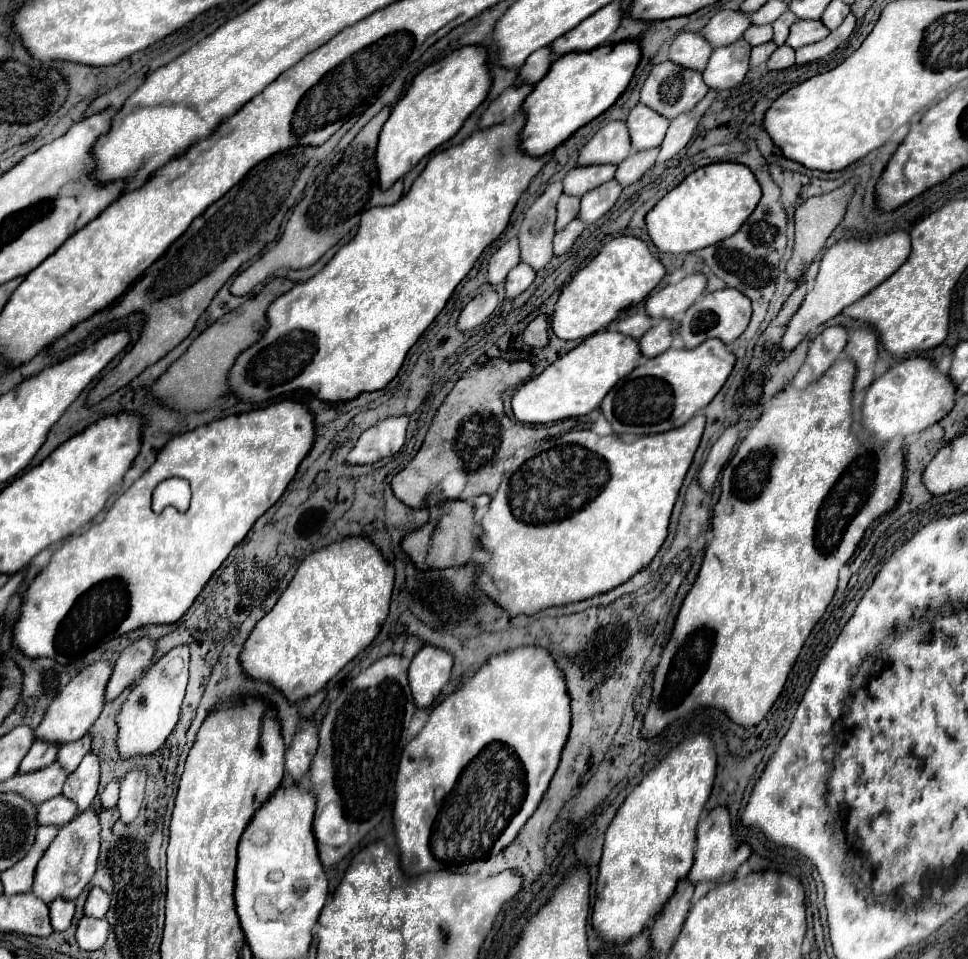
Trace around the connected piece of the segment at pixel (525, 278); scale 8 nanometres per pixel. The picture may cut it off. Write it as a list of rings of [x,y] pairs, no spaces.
[[[520,262],[514,270],[510,270],[508,278],[506,278],[506,298],[516,298],[520,296],[532,282],[534,282],[534,270],[530,270],[530,266],[526,266],[524,262]]]

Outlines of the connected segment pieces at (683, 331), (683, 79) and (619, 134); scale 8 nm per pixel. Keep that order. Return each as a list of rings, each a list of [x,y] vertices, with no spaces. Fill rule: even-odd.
[[[730,288],[716,290],[712,294],[706,294],[704,298],[700,298],[694,306],[686,310],[680,322],[680,336],[686,348],[696,348],[704,340],[710,340],[710,338],[720,338],[722,342],[730,344],[746,330],[750,316],[752,316],[752,306],[744,294],[738,294],[738,290],[730,290]]]
[[[662,62],[654,66],[650,76],[646,78],[642,92],[640,92],[640,104],[656,110],[666,120],[674,120],[676,116],[690,112],[708,92],[708,86],[702,80],[702,74],[696,70],[686,70],[682,66],[674,66],[672,62]]]
[[[610,122],[600,128],[582,148],[578,166],[620,164],[630,154],[630,136],[624,122]]]

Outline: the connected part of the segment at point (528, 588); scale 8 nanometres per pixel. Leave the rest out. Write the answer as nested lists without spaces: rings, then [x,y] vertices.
[[[700,412],[680,428],[640,436],[630,444],[616,434],[598,436],[592,430],[570,430],[562,436],[540,440],[512,456],[506,462],[512,466],[502,476],[490,510],[482,518],[486,534],[480,538],[480,544],[492,552],[492,558],[482,566],[478,586],[504,606],[510,616],[518,616],[534,614],[548,606],[580,602],[630,580],[652,562],[668,536],[672,508],[694,460],[704,426],[706,416]]]

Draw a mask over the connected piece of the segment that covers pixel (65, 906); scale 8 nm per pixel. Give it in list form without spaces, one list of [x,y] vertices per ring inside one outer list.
[[[54,902],[54,906],[50,906],[50,920],[56,932],[68,930],[72,918],[74,918],[74,902]]]

